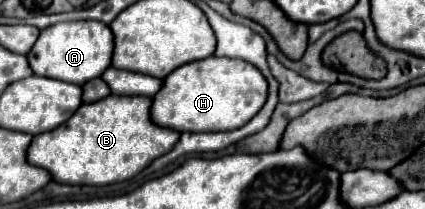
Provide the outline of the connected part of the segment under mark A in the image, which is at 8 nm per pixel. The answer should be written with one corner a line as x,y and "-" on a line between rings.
65,21
43,29
37,43
31,47
27,59
35,75
83,85
89,79
103,75
103,69
111,65
111,53
113,53
113,33
109,25
101,21

